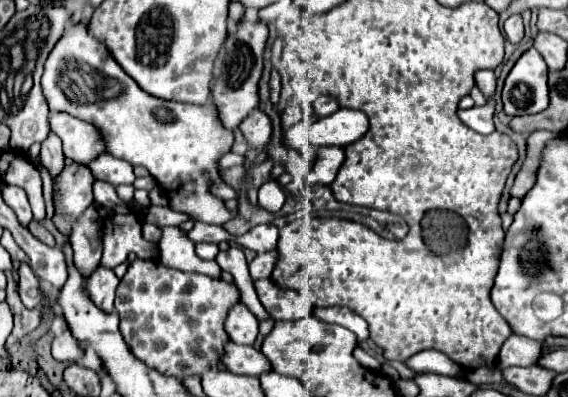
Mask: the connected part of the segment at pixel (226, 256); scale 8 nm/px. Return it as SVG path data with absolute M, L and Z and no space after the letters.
M230 247L228 251L220 251L216 255L216 263L222 267L222 271L228 271L234 277L234 281L240 289L240 295L242 295L242 303L256 315L258 321L266 321L270 315L266 313L266 309L262 307L262 303L256 297L244 251L240 247Z

